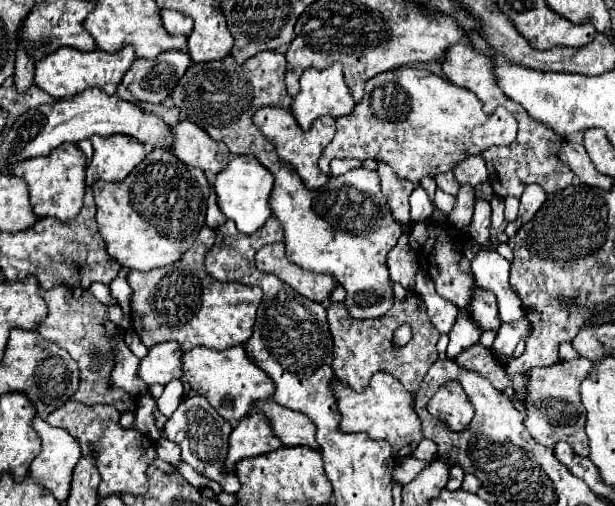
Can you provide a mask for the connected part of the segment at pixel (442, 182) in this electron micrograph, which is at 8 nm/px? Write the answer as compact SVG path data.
M448 171L448 173L440 173L434 177L436 183L438 183L438 189L442 189L444 193L450 193L450 195L458 195L458 189L460 189L460 183L454 179L454 173Z

